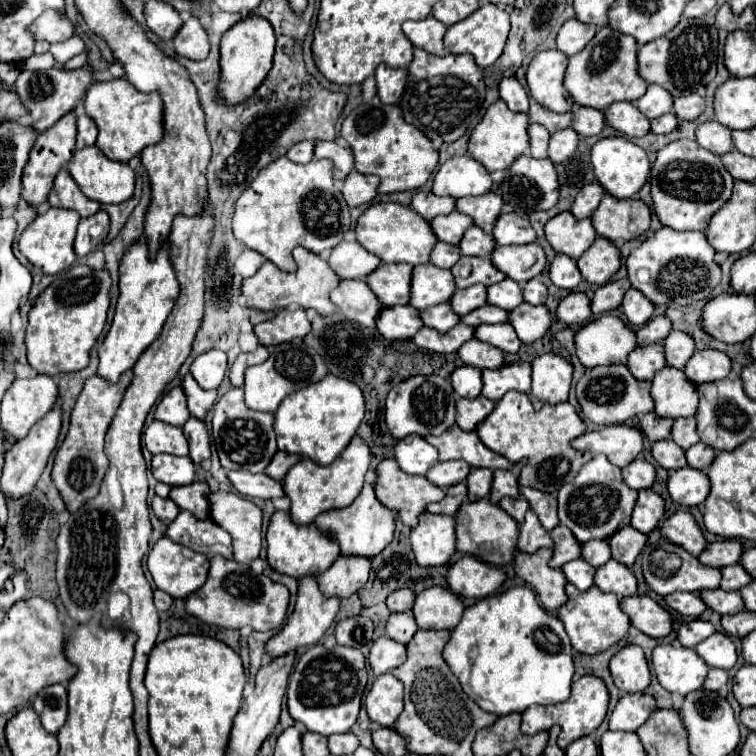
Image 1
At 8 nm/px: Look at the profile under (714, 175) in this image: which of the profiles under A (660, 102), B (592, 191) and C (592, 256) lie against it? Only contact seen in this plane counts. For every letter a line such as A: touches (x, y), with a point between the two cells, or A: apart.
A: apart
B: apart
C: apart

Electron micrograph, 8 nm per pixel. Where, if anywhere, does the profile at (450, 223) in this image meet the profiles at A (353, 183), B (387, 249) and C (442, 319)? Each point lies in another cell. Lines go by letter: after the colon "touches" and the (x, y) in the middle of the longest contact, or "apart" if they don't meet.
A: apart
B: touches (432, 231)
C: apart

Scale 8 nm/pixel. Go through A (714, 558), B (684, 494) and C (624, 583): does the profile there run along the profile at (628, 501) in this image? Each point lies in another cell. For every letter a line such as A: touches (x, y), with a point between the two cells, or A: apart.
A: apart
B: apart
C: apart

